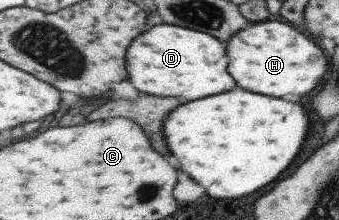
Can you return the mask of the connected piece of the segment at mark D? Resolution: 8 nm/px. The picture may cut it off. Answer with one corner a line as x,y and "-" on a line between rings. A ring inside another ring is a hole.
156,24
133,40
127,53
129,81
143,93
185,97
189,101
229,91
237,81
229,75
225,63
225,43
201,30

